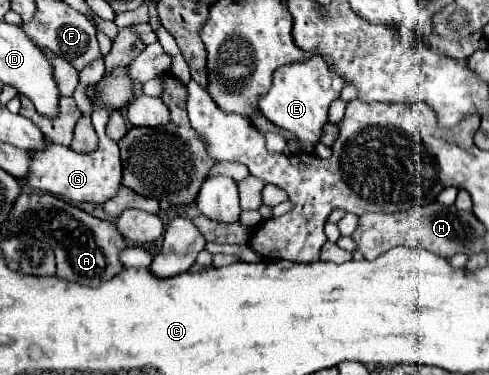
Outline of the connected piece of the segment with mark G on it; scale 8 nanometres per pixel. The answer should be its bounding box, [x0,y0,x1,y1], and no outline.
[27,106,123,204]

